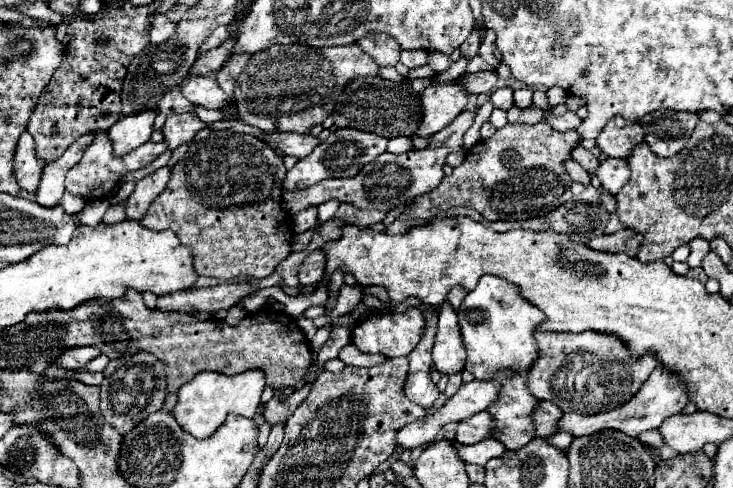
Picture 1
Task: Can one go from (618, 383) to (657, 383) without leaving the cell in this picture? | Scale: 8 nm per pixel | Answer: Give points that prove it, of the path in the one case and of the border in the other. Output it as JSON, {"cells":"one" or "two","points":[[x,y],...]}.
{"cells":"two","points":[[563,413],[598,413],[618,408],[618,406],[629,402],[638,393],[642,384],[648,381],[650,374],[659,365]]}

